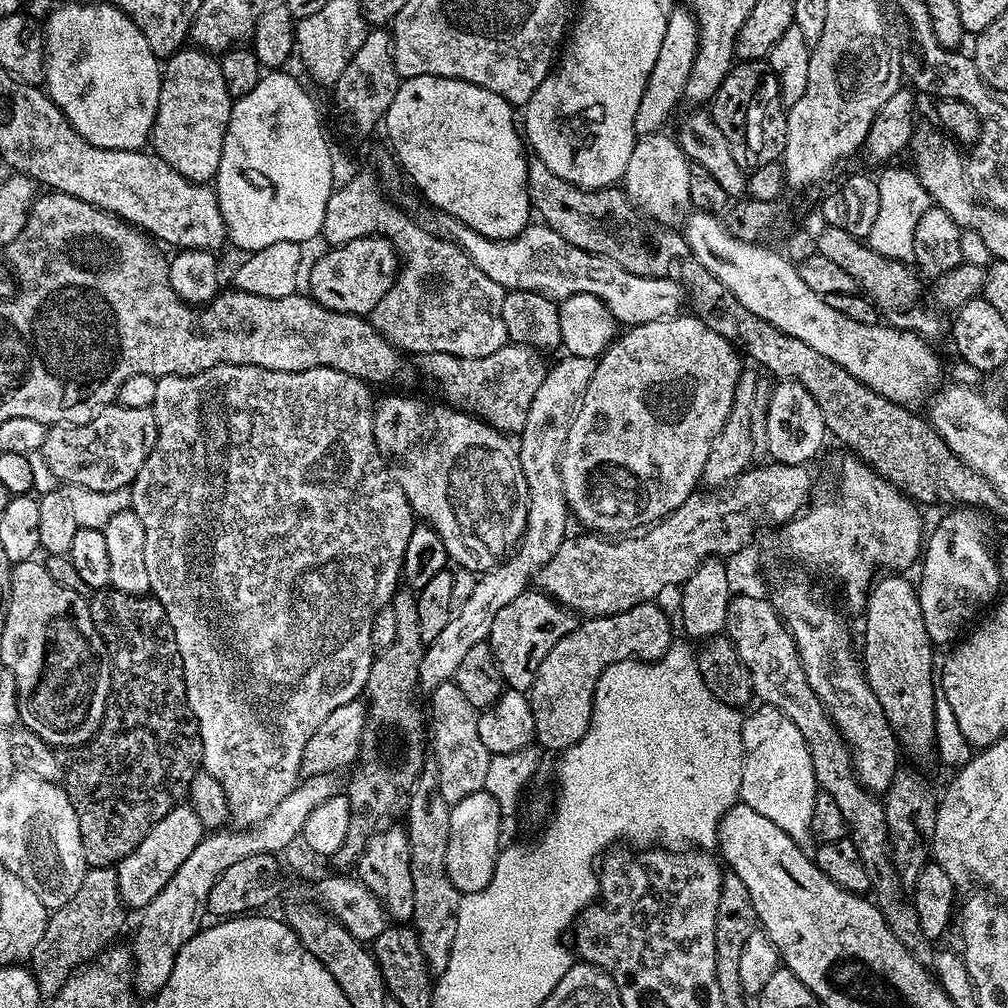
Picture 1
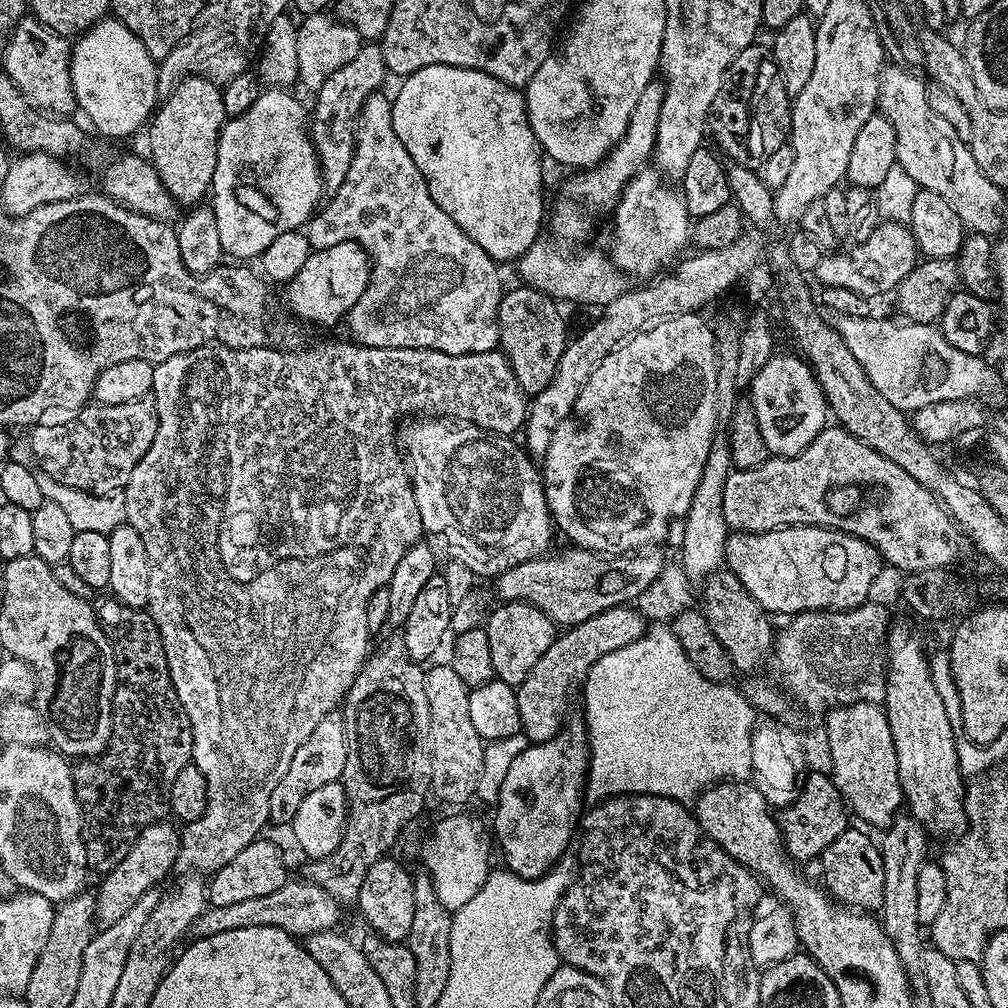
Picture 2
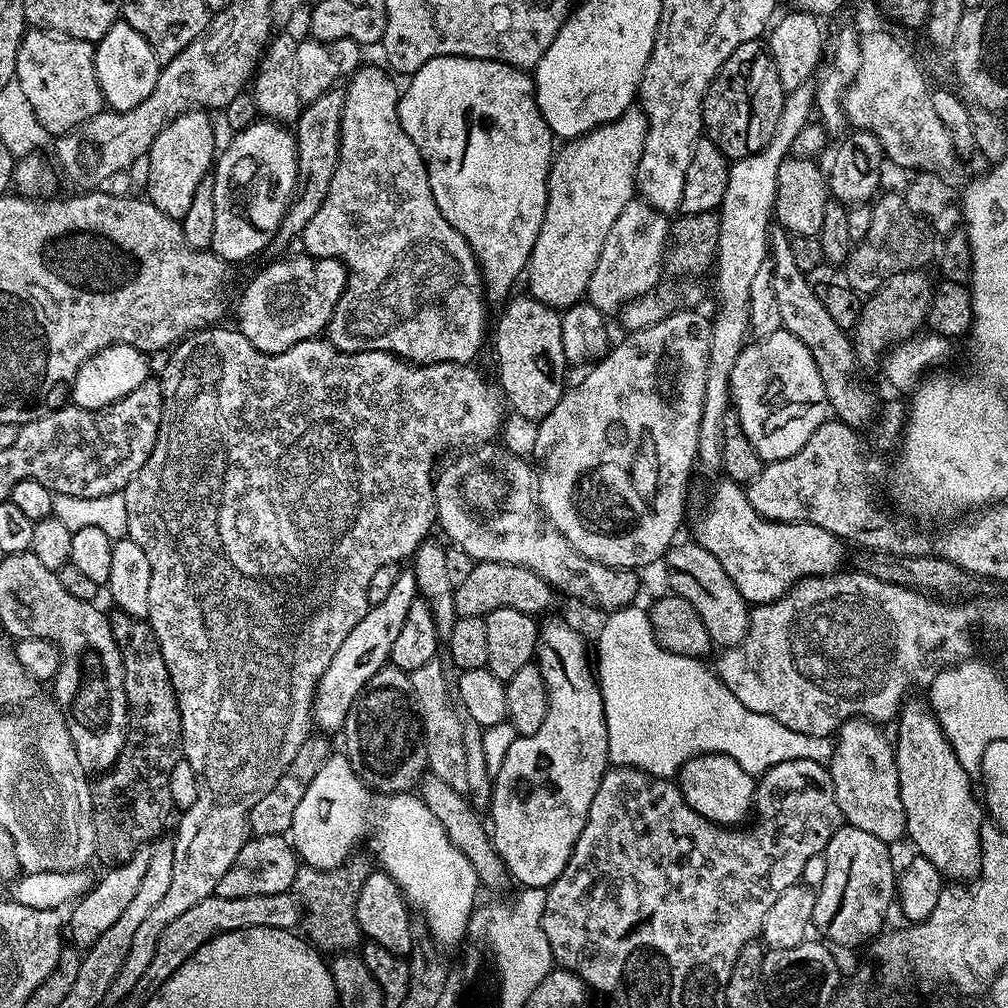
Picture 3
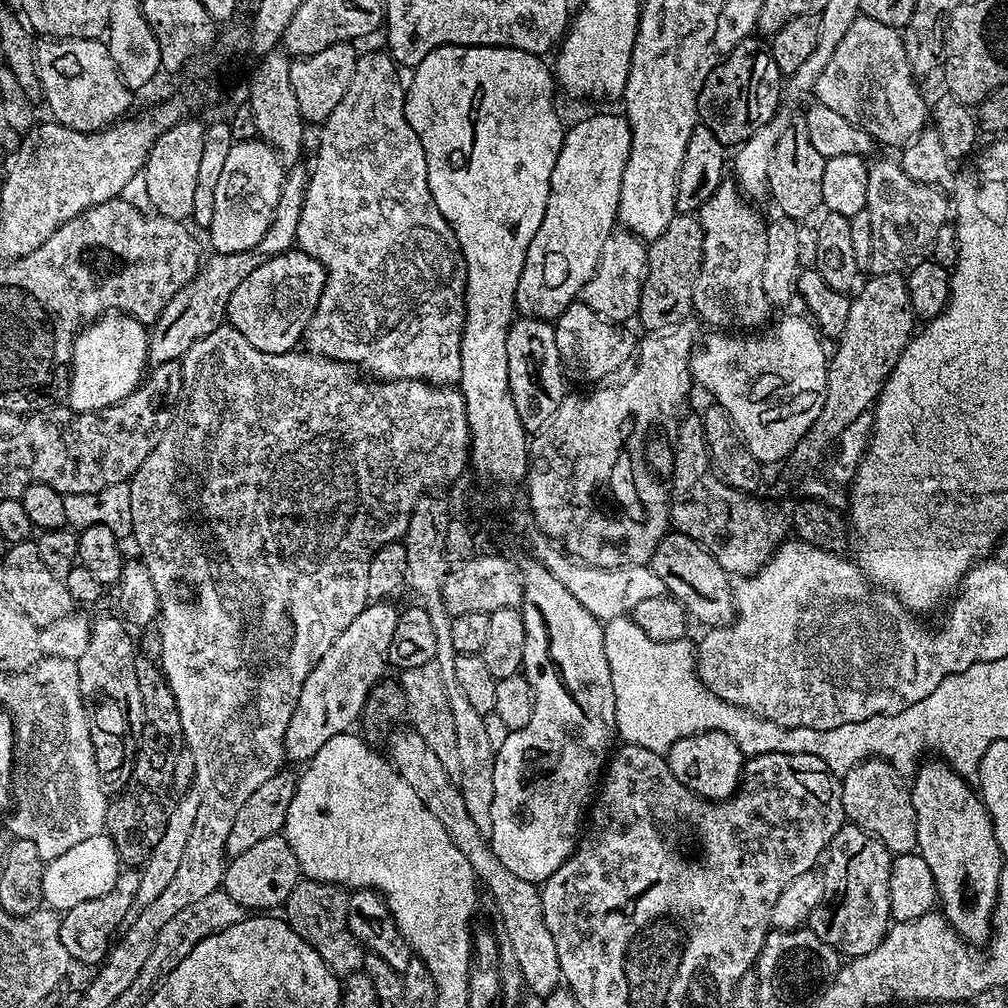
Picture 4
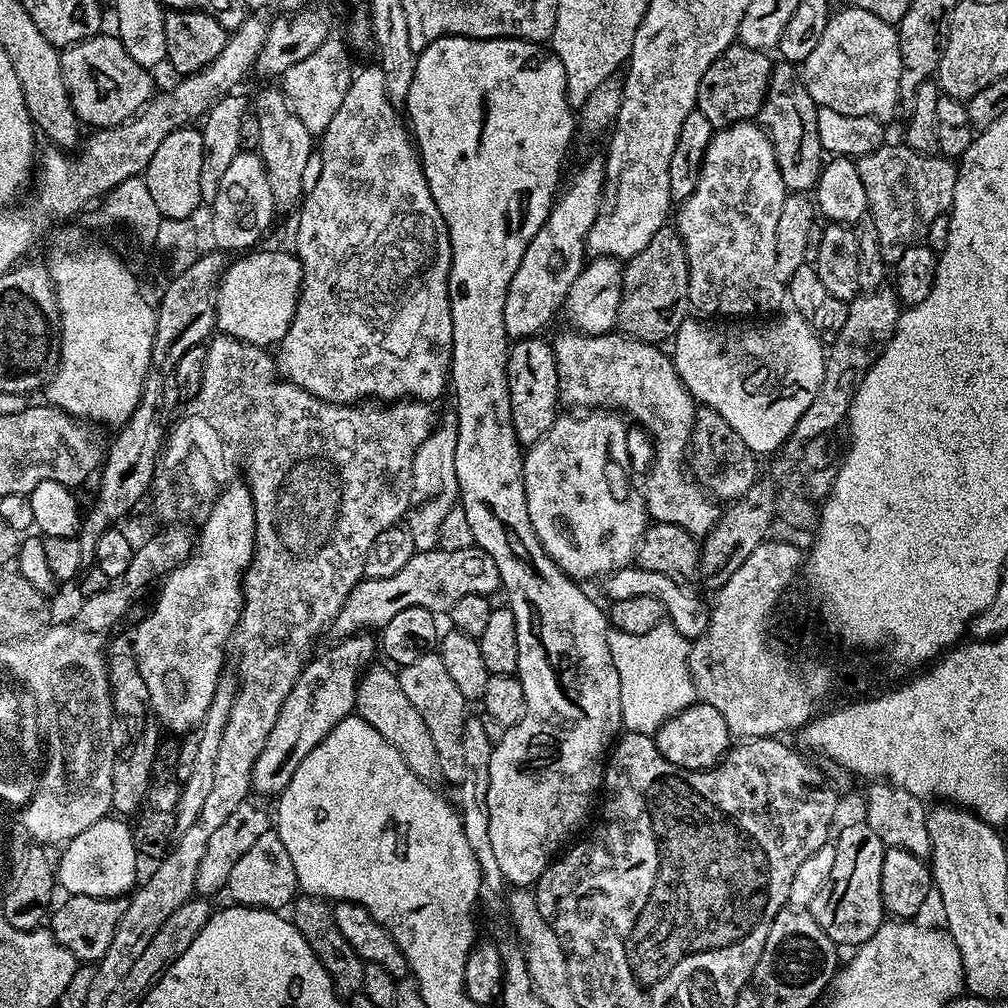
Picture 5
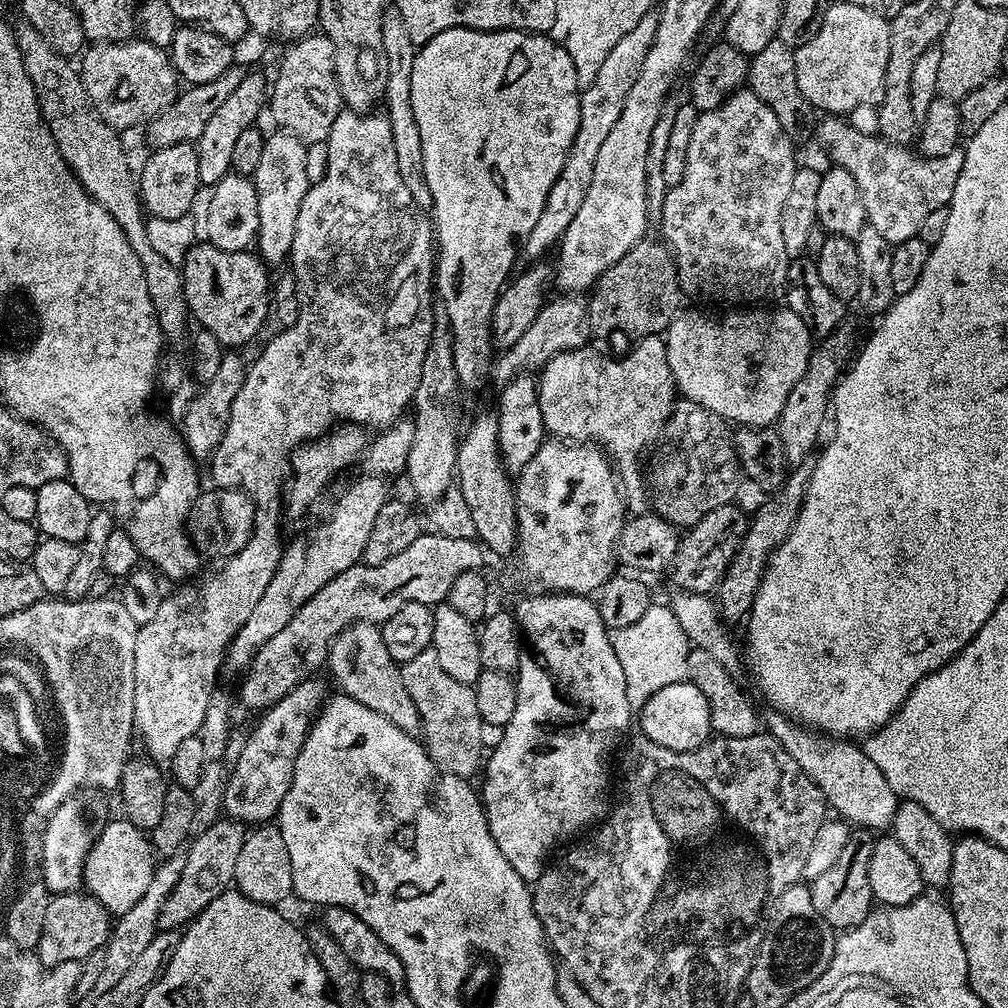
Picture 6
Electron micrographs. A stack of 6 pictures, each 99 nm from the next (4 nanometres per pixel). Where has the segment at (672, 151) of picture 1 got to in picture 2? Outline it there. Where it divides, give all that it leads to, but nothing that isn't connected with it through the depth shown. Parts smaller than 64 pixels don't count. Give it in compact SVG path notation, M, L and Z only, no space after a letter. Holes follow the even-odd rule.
M655 167L641 168L634 179L624 187L624 193L616 203L614 219L616 225L612 228L610 259L612 265L624 273L625 277L655 277L681 255L679 252L684 247L689 247L690 217L686 202L683 195Z

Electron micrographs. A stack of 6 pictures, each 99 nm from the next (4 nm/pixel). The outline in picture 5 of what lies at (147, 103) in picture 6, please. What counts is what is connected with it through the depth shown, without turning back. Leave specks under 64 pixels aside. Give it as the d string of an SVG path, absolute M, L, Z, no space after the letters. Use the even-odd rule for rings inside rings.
M112 34L91 36L90 39L83 40L80 44L71 44L69 48L60 52L60 65L62 66L62 78L68 87L77 118L81 125L93 124L91 127L96 130L131 120L154 95L153 73L149 69L138 66L138 62L130 58L130 54L122 46L120 39Z

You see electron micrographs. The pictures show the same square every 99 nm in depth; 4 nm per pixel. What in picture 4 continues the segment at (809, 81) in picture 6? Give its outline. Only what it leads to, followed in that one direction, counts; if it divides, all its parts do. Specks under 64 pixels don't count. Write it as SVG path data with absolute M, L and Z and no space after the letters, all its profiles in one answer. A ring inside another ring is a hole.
M861 14L856 17L850 30L846 30L842 42L838 42L838 50L834 50L833 57L826 64L826 70L822 70L818 78L814 96L819 103L826 105L835 113L850 121L858 122L861 128L871 134L877 145L907 146L923 133L930 120L929 101L924 101L924 96L916 84L919 83L917 77L913 76L912 67L906 58L903 35L897 29Z

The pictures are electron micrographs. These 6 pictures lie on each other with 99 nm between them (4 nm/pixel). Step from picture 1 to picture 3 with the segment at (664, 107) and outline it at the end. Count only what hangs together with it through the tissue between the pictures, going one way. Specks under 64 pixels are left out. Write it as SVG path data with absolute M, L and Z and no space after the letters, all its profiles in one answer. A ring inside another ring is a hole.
M633 106L620 115L620 119L598 126L576 140L569 140L564 149L555 153L552 168L548 171L548 191L544 197L542 226L536 232L536 241L530 249L526 265L527 291L535 300L557 310L569 308L587 293L590 274L598 266L598 254L602 254L602 242L610 234L610 226L622 214L622 210L637 195L636 167L642 158L642 146L646 146L648 119L643 108Z

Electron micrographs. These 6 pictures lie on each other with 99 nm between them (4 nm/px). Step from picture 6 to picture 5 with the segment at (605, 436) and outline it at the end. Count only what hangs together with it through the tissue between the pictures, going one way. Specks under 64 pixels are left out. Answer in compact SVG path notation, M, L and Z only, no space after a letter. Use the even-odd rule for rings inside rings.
M567 331L554 340L560 404L588 404L584 406L632 415L652 435L656 447L656 461L652 464L656 481L652 492L643 493L649 517L662 524L685 528L697 538L707 536L720 519L722 508L686 471L698 404L680 381L671 355L663 347L623 334L585 336L583 332Z

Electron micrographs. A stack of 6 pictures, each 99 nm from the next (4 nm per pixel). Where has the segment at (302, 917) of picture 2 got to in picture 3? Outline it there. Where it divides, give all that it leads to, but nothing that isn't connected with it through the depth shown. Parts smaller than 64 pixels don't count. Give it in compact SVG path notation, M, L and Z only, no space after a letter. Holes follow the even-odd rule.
M295 891L282 894L254 894L250 898L222 898L210 895L202 898L202 902L194 902L190 910L178 914L166 930L158 938L158 946L154 950L154 958L150 958L150 966L146 966L146 974L138 978L138 986L132 992L131 999L137 1002L149 1000L160 987L193 956L207 940L213 940L221 932L237 932L243 928L286 928L295 929L302 920L300 898Z

